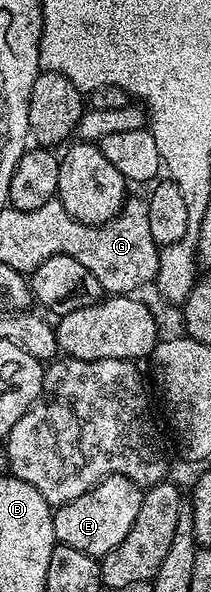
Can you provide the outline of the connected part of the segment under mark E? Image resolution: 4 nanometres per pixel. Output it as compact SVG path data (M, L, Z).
M110 475L102 479L96 487L89 489L89 493L81 493L73 501L69 501L64 507L54 508L51 520L53 521L53 533L55 534L56 543L69 545L69 549L81 549L81 553L89 553L96 557L107 555L125 537L129 537L129 529L133 529L133 521L137 521L137 513L141 509L144 488L139 487L129 477L124 475Z

